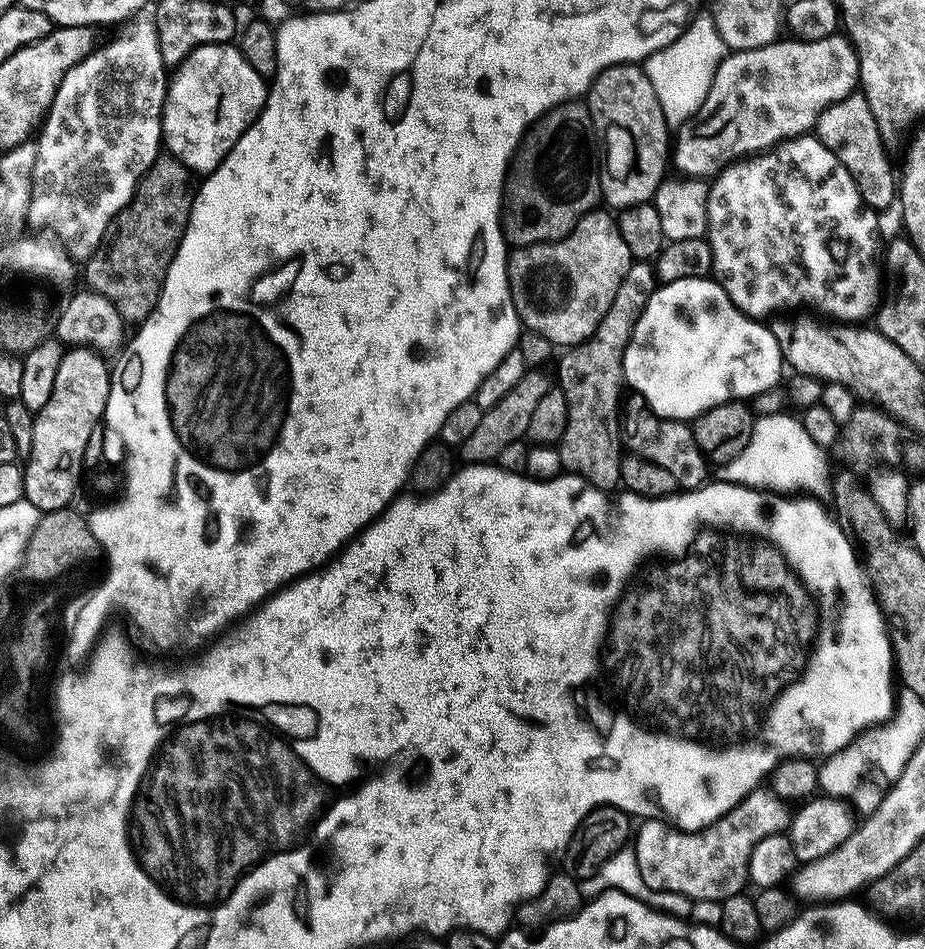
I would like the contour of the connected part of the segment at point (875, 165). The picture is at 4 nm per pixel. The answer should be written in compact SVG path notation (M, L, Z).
M853 94L830 105L817 118L814 135L846 166L867 207L881 210L897 203L898 176L894 168L892 172L892 164L884 153L886 141L880 136L878 122L874 122L874 114L863 94Z

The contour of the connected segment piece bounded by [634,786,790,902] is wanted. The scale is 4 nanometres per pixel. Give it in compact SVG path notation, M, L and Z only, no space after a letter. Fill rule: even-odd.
M761 786L741 804L734 806L734 810L714 821L709 828L702 828L698 832L673 830L660 818L645 819L641 823L644 825L634 832L638 873L646 886L654 891L677 892L693 902L719 902L728 896L735 896L746 882L745 868L756 845L768 836L783 833L789 827L788 808L789 805L774 791Z

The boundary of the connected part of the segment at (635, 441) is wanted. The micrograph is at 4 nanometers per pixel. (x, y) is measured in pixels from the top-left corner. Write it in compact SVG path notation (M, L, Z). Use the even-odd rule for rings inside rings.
M632 394L629 400L627 397L626 411L622 416L622 436L629 453L658 462L658 466L664 467L681 489L702 488L709 479L710 461L694 438L692 424L656 415L639 394Z

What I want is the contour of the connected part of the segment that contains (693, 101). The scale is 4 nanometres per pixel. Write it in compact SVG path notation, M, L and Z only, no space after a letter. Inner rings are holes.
M711 15L699 16L689 21L679 38L652 53L642 64L646 78L650 78L650 86L654 86L654 94L658 94L658 106L662 106L662 114L672 130L685 124L700 109L702 102L706 102L710 82L714 82L714 74L726 55L715 19Z

